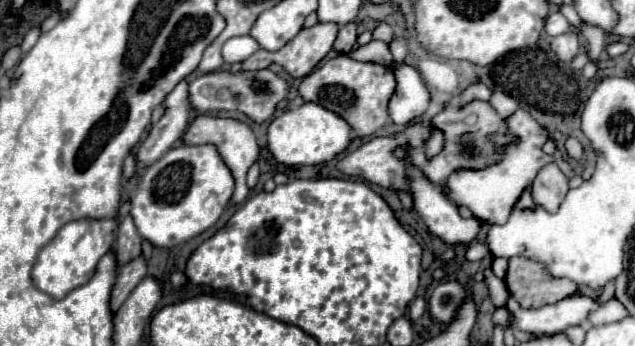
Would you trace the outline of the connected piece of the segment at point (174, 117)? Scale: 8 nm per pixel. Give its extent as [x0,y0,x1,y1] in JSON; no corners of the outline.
[137,79,191,171]

